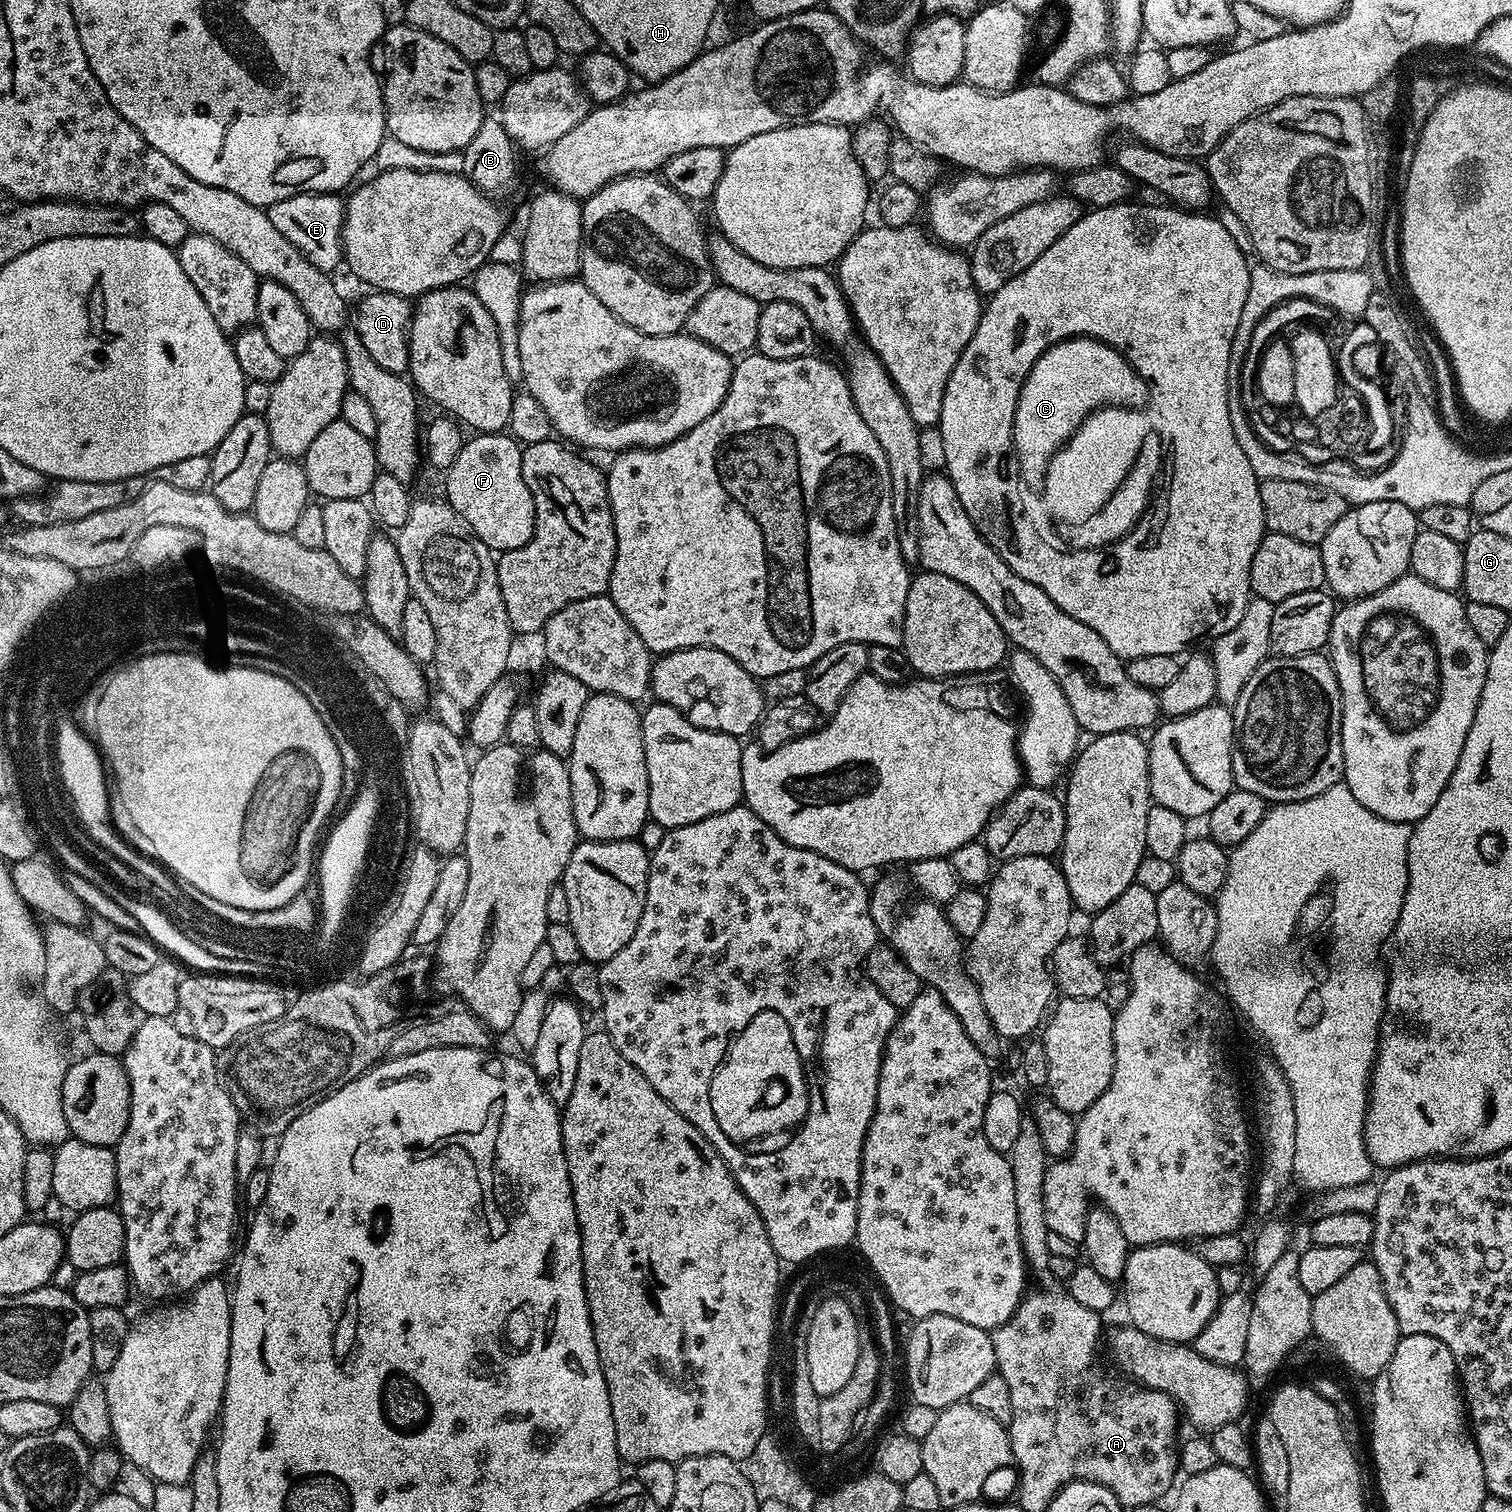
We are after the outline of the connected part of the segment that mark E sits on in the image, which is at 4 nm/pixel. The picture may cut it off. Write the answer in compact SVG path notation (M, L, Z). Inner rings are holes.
M303 192L290 198L282 198L282 202L274 202L266 209L270 222L274 222L274 227L288 241L294 242L294 246L298 246L298 250L302 250L302 254L306 254L306 258L314 262L314 266L329 274L335 273L334 270L339 264L341 267L344 255L346 204L343 199L339 200L340 198L331 192Z

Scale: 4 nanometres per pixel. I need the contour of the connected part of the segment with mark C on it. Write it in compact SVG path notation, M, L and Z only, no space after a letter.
M1073 338L1047 348L1034 362L1018 398L1012 427L1012 447L1017 464L1020 465L1020 476L1029 486L1040 486L1044 483L1047 464L1051 458L1078 430L1080 424L1092 412L1108 405L1123 405L1126 408L1143 409L1149 403L1146 382L1136 374L1128 359L1116 352L1109 344L1091 338Z

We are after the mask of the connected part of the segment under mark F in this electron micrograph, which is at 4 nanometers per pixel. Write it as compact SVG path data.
M481 432L465 439L454 466L446 470L445 476L443 495L449 506L493 553L518 550L530 542L536 529L534 498L526 478L522 478L521 445L511 435Z

